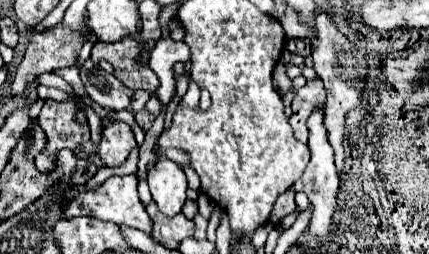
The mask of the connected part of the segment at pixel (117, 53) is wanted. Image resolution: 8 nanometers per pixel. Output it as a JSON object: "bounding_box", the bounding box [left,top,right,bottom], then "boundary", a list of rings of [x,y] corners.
{"bounding_box":[92,38,160,92],"boundary":[[[126,38],[124,42],[116,44],[96,44],[92,50],[92,62],[110,62],[114,66],[114,76],[132,90],[156,92],[160,86],[158,76],[152,72],[148,64],[140,62],[140,56],[150,54],[154,46],[156,40],[140,42],[140,38]]]}

